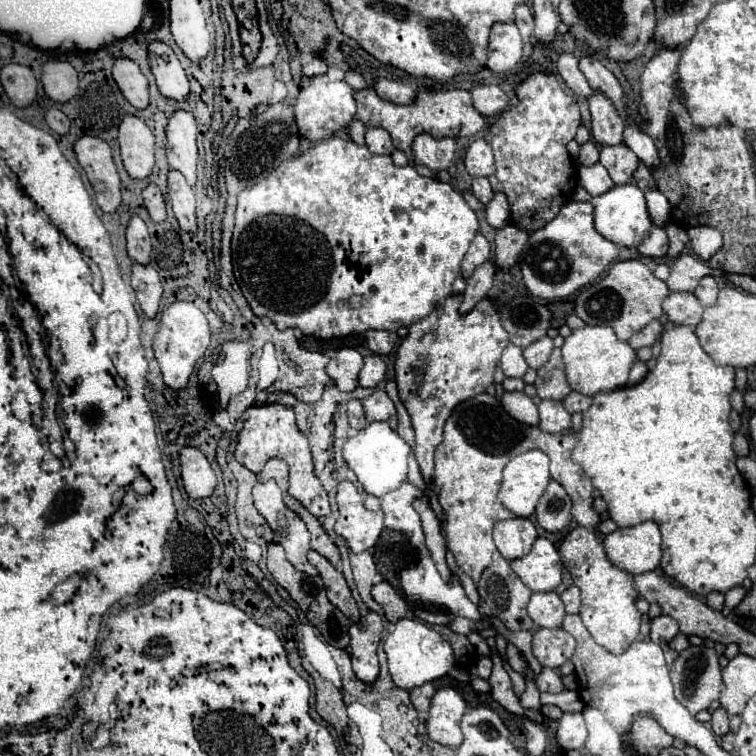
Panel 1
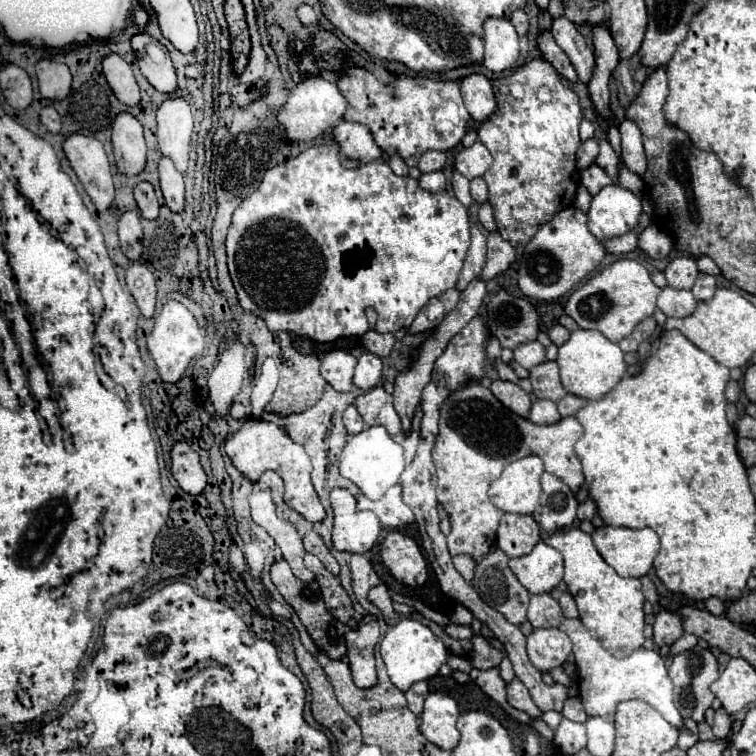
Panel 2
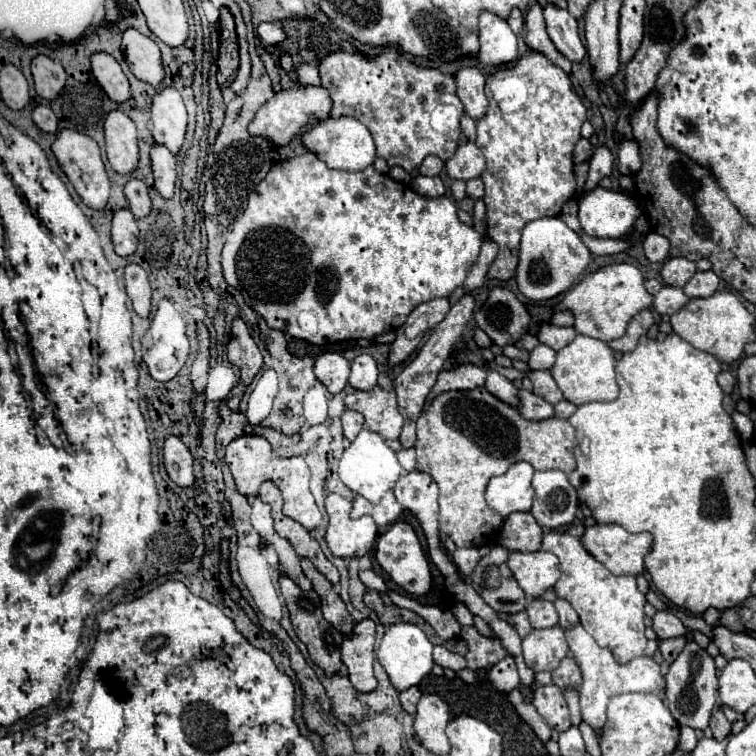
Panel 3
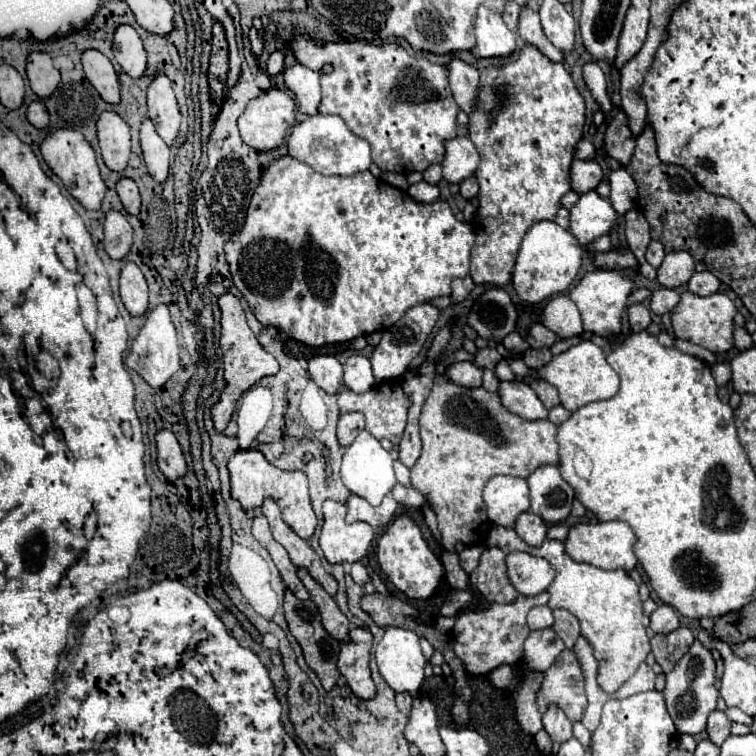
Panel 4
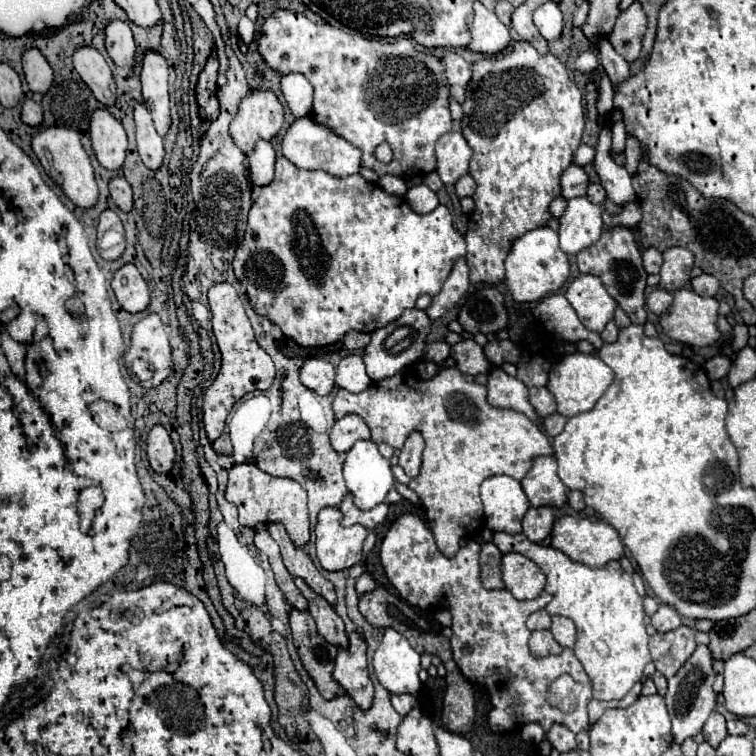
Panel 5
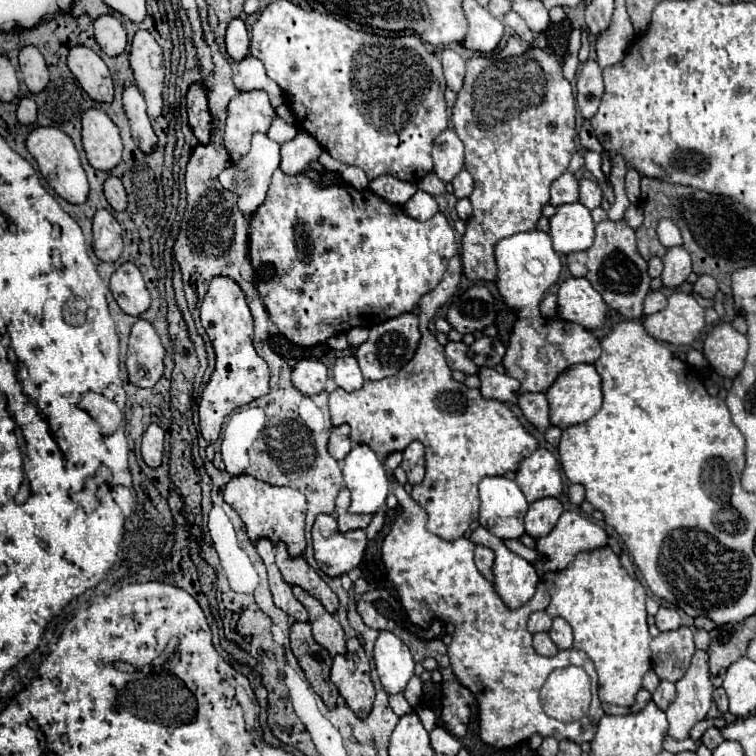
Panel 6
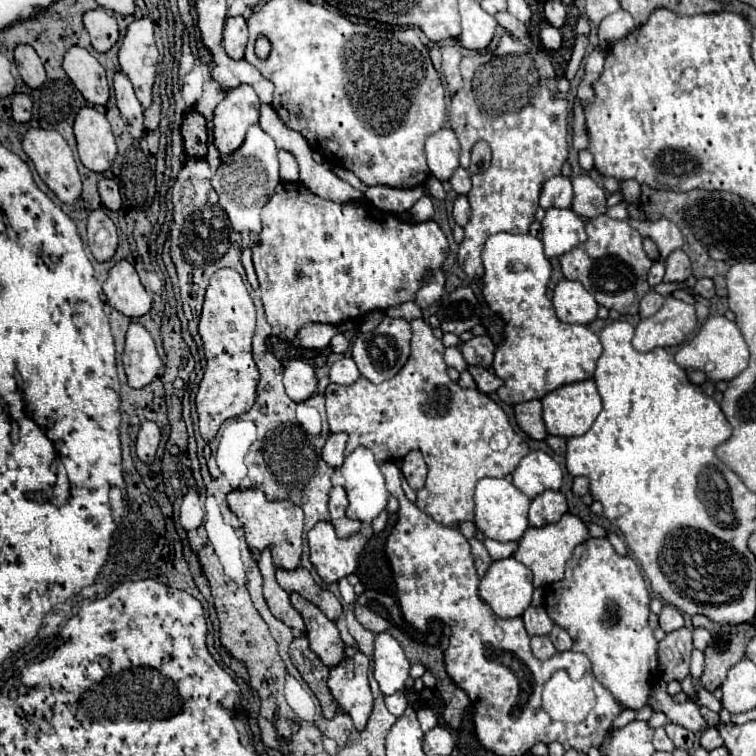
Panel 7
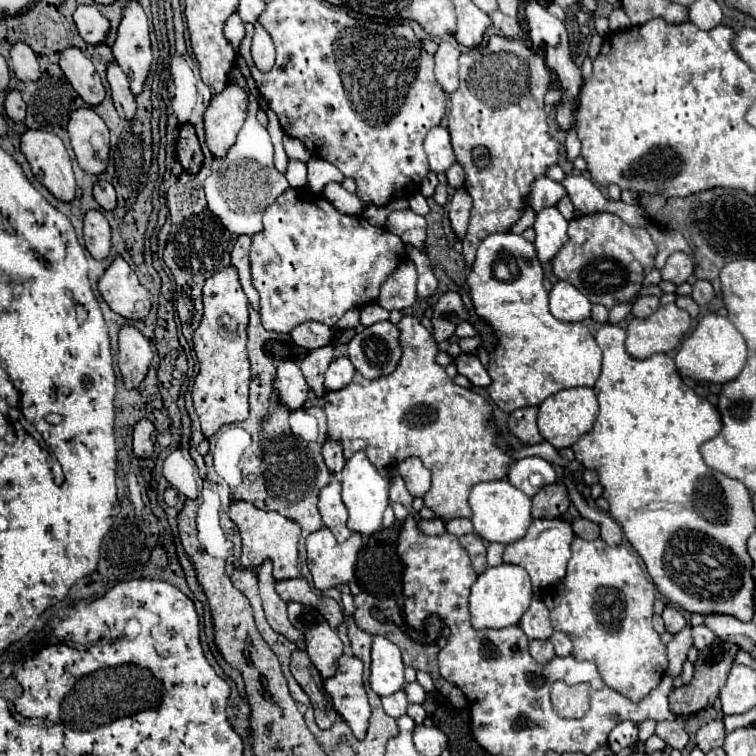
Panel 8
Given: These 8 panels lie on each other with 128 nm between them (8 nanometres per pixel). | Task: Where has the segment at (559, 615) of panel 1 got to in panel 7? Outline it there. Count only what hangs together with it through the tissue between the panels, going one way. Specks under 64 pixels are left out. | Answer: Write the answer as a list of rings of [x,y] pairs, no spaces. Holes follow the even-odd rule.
[[[530,606],[524,610],[522,614],[522,620],[524,620],[524,626],[526,626],[526,632],[530,636],[548,636],[550,630],[552,630],[552,620],[548,618],[544,606]]]

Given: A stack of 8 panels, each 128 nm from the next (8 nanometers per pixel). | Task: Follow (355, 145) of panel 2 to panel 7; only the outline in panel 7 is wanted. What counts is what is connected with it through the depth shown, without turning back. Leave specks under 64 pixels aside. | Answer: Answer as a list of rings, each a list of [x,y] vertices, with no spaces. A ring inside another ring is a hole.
[[[278,150],[278,160],[280,160],[280,178],[284,182],[298,181],[299,166],[296,164],[296,158],[286,150]]]

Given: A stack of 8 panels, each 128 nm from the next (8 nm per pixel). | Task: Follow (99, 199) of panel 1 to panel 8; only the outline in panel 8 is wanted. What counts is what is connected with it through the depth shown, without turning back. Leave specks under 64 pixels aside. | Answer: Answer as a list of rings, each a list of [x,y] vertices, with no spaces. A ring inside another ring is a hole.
[[[28,130],[22,134],[20,148],[32,166],[34,178],[46,186],[54,198],[70,202],[74,198],[76,184],[62,140],[56,134],[44,130]]]

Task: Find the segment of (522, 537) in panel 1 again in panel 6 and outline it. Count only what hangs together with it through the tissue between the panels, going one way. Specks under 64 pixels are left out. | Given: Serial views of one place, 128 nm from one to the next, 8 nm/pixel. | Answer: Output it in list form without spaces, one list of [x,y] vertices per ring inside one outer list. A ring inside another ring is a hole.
[[[542,498],[530,504],[526,514],[526,534],[532,538],[546,536],[558,522],[560,514],[564,512],[562,502],[558,498]]]

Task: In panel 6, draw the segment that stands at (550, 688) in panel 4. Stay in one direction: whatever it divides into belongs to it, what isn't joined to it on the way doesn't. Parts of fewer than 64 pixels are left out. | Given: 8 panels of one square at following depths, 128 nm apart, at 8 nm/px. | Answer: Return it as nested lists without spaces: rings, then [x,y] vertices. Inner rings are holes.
[[[388,472],[390,486],[398,498],[402,512],[392,524],[392,530],[382,542],[382,560],[392,580],[408,618],[415,625],[426,629],[433,620],[454,624],[452,644],[448,646],[448,658],[452,670],[462,686],[466,686],[478,700],[480,708],[480,738],[494,748],[510,748],[534,734],[542,738],[552,736],[558,742],[572,740],[584,744],[592,740],[592,726],[606,714],[598,694],[590,704],[590,710],[584,718],[576,722],[552,720],[544,714],[540,706],[540,688],[550,676],[552,670],[564,666],[582,666],[586,672],[594,670],[592,660],[582,650],[560,650],[556,656],[546,658],[538,656],[532,648],[532,634],[526,630],[526,620],[534,610],[544,610],[550,604],[550,594],[540,582],[536,594],[520,608],[508,610],[498,594],[494,592],[492,582],[488,582],[474,566],[474,542],[468,538],[444,540],[428,532],[426,522],[428,514],[420,508],[402,484]]]

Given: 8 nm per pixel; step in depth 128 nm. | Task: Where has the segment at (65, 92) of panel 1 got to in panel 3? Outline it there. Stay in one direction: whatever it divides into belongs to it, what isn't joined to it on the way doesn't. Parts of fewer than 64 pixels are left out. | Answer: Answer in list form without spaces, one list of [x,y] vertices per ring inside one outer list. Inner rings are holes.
[[[36,56],[32,60],[32,64],[30,64],[30,70],[32,70],[36,94],[40,98],[54,100],[60,94],[60,90],[64,88],[66,72],[52,58],[48,58],[48,56]]]

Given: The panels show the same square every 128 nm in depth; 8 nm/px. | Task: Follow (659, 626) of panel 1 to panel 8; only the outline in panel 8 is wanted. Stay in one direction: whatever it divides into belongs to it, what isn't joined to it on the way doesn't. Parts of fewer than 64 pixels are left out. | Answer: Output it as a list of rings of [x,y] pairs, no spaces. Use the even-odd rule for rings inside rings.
[[[666,606],[666,610],[662,612],[662,618],[664,618],[664,624],[666,624],[666,630],[670,634],[676,634],[680,632],[684,626],[686,626],[686,620],[682,616],[682,612],[676,608],[676,606]]]

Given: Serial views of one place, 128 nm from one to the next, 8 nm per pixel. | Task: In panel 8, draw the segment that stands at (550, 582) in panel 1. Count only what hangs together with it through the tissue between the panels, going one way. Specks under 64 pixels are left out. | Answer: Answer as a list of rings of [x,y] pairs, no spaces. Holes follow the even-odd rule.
[[[500,564],[494,568],[488,568],[478,576],[478,580],[472,584],[472,592],[468,598],[470,608],[470,622],[474,628],[506,628],[516,626],[522,618],[522,614],[528,610],[532,600],[532,586],[530,576],[524,568],[516,564]]]

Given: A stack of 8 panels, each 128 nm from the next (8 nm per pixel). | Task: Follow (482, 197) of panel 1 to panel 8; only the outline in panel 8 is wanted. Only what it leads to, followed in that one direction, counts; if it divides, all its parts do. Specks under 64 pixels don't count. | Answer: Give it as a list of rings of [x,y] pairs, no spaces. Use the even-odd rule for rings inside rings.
[[[454,162],[454,164],[448,168],[446,178],[448,178],[448,184],[450,184],[452,188],[462,188],[462,186],[464,186],[464,170],[462,170],[462,166],[460,166],[458,162]]]

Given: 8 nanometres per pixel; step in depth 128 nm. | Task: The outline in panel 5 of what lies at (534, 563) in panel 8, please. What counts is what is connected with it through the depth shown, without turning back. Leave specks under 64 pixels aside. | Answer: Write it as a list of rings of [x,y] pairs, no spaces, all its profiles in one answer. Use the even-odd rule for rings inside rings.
[[[562,516],[560,520],[556,520],[554,528],[552,528],[552,548],[560,550],[562,554],[566,554],[572,562],[584,562],[586,566],[598,568],[604,566],[610,560],[618,560],[624,554],[624,546],[620,542],[618,532],[606,524],[606,522],[592,522],[588,518],[582,516]]]

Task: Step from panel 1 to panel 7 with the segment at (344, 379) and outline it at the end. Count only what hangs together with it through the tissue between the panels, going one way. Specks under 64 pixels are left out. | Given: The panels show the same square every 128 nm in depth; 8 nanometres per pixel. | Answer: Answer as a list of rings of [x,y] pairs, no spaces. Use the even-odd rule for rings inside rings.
[[[290,360],[284,368],[284,386],[286,394],[294,402],[308,400],[316,390],[316,372],[306,360]]]

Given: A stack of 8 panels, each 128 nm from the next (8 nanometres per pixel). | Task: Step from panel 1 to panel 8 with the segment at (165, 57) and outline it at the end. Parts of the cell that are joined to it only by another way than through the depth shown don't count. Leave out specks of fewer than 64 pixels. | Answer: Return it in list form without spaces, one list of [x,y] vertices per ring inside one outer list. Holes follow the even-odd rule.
[[[78,6],[74,12],[74,24],[88,44],[102,42],[110,28],[110,22],[100,16],[96,6]]]

